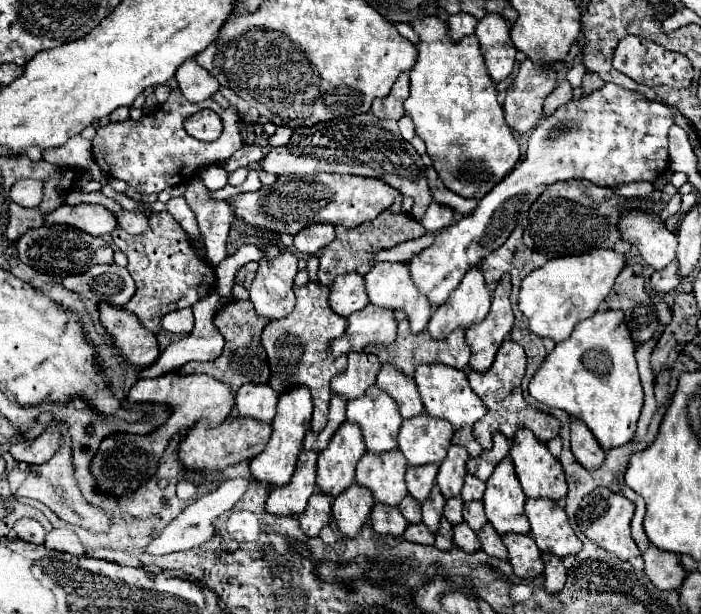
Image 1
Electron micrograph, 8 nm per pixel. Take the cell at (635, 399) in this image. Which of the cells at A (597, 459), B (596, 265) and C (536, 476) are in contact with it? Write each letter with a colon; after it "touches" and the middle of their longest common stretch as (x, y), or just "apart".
A: touches (591, 433)
B: touches (577, 325)
C: apart

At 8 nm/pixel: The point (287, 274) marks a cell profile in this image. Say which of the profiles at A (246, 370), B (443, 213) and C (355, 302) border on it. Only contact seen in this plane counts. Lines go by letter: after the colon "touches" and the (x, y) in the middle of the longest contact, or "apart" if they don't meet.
A: touches (256, 312)
B: apart
C: apart

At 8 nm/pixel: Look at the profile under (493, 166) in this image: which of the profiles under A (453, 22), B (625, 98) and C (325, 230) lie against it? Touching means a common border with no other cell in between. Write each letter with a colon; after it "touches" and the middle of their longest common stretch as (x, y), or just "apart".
A: touches (451, 38)
B: touches (498, 182)
C: apart

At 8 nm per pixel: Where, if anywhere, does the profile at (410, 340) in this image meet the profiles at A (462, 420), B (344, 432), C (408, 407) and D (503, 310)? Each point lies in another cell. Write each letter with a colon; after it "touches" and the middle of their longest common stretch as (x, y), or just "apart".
A: touches (438, 363)
B: apart
C: touches (398, 369)
D: touches (469, 349)

